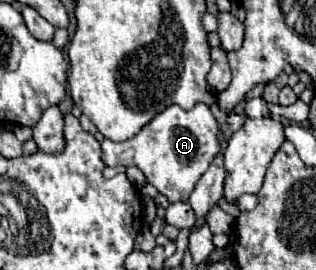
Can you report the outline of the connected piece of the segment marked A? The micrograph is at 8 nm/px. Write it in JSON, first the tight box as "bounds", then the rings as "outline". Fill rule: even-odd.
{"bounds":[102,104,222,202],"outline":[[[172,104],[148,122],[134,138],[126,142],[102,142],[102,160],[106,166],[136,166],[146,180],[156,186],[170,202],[186,202],[200,176],[208,170],[222,148],[220,126],[206,104],[196,104],[192,110],[182,110]]]}

